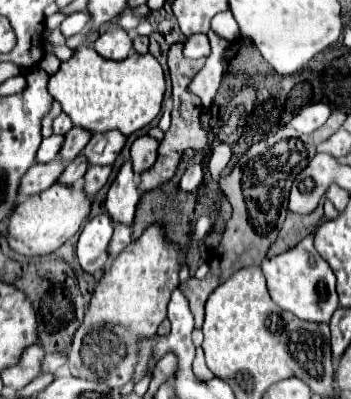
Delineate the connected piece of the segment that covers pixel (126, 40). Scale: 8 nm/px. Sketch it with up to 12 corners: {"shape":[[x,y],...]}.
{"shape":[[124,29],[98,37],[94,49],[104,59],[122,61],[132,53]]}

